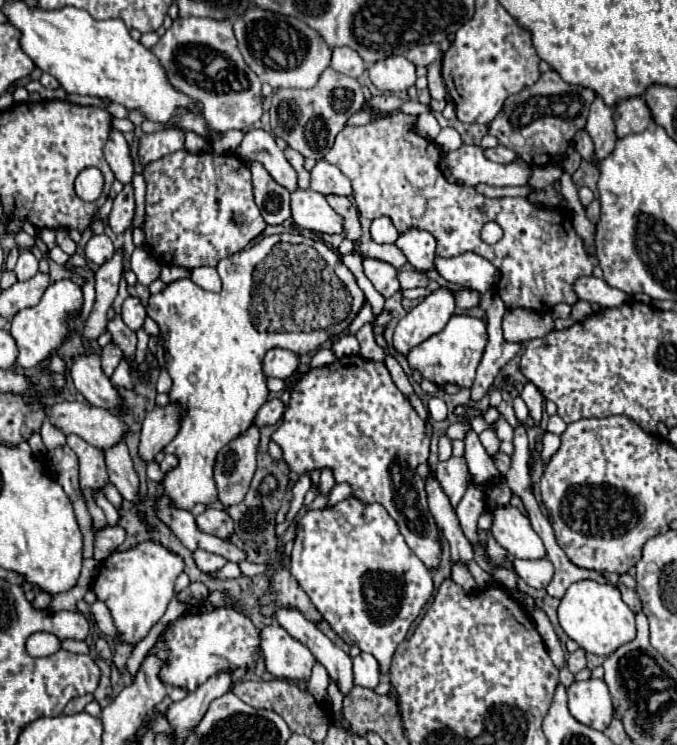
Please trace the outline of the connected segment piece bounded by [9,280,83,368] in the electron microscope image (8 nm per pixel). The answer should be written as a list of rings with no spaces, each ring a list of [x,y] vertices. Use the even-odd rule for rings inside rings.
[[[59,280],[59,282],[53,282],[41,302],[37,306],[31,306],[31,308],[25,308],[25,310],[19,310],[13,318],[11,318],[11,336],[15,338],[17,342],[17,348],[19,348],[19,356],[17,356],[17,366],[19,368],[33,368],[37,366],[39,362],[43,362],[53,350],[57,350],[63,340],[67,338],[69,334],[69,328],[67,328],[67,316],[73,312],[77,314],[79,308],[83,306],[83,294],[81,294],[81,286],[73,284],[71,280]]]

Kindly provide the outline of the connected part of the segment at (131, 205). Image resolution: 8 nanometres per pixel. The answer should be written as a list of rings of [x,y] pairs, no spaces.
[[[125,184],[123,192],[117,194],[113,200],[113,208],[109,214],[109,226],[115,234],[131,230],[131,218],[135,216],[135,198],[133,198],[133,184]]]

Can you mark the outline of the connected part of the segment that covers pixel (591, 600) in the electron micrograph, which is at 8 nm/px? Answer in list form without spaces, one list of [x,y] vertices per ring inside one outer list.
[[[581,580],[569,586],[559,604],[559,624],[565,634],[575,640],[585,652],[609,656],[619,646],[635,638],[635,614],[621,600],[621,594],[615,586],[597,584],[593,580]]]

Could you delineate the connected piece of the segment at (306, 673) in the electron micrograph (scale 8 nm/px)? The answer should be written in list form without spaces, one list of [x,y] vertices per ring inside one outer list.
[[[269,624],[261,630],[261,652],[267,670],[281,680],[307,682],[317,662],[307,646],[291,638],[287,630],[277,624]]]

